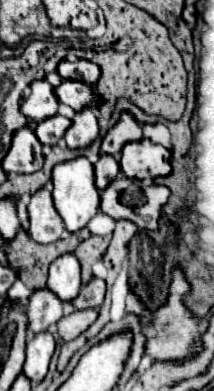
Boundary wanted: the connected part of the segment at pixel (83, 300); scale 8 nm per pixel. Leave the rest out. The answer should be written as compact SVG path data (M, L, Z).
M93 279L81 287L79 297L71 303L75 309L99 309L105 299L105 281Z

